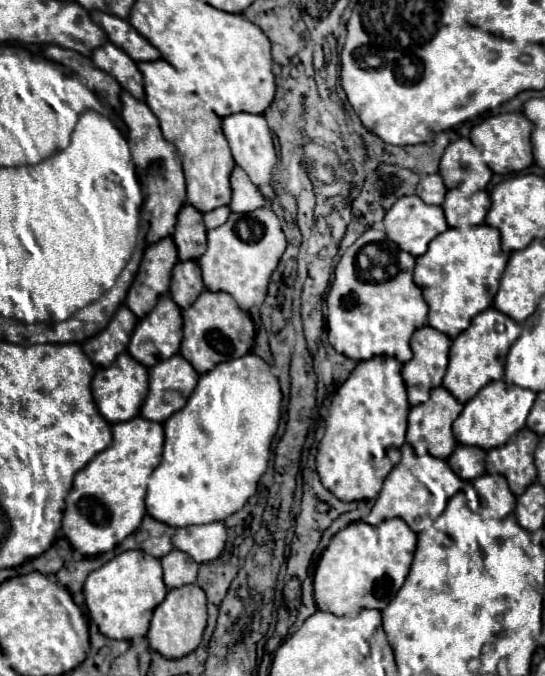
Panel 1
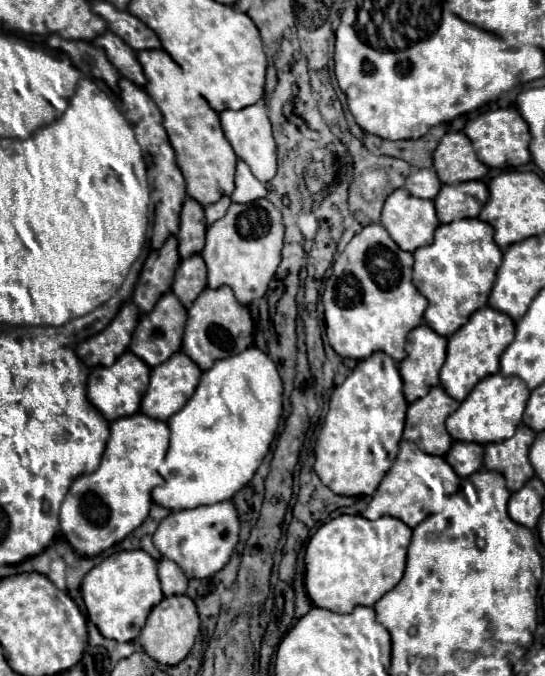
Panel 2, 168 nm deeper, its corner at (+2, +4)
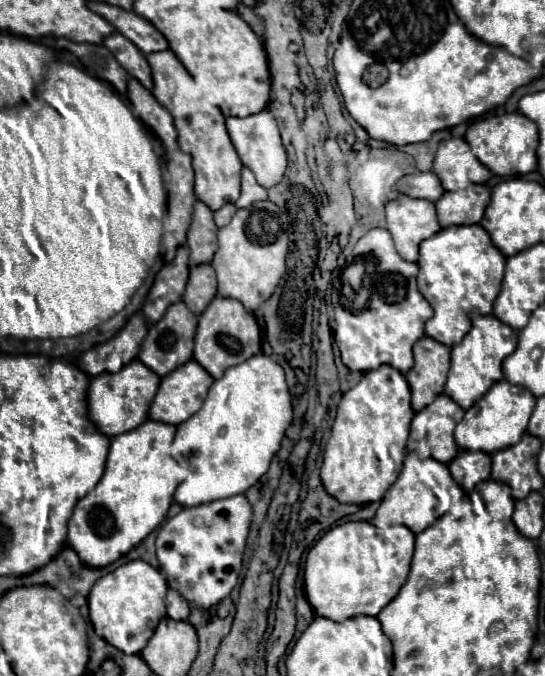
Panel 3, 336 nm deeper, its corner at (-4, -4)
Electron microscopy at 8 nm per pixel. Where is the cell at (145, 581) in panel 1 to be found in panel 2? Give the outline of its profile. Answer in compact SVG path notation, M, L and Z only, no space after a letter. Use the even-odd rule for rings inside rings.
M145 550L115 552L87 572L81 584L81 594L89 620L99 628L99 632L111 640L129 642L141 634L151 608L163 598L157 578L157 560Z

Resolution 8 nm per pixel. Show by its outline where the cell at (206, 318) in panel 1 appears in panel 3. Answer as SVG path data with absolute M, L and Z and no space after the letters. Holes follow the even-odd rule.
M215 296L207 310L199 316L199 326L195 334L195 360L213 376L221 378L223 372L231 366L237 366L239 362L245 362L247 358L261 352L259 346L259 326L253 314L249 314L239 300L233 298L221 298Z

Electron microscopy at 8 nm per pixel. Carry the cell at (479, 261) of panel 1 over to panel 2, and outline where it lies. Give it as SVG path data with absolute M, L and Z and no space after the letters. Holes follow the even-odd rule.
M465 218L465 220L441 224L435 230L433 244L431 246L421 246L421 250L415 250L413 256L415 256L413 284L417 286L417 290L429 302L429 306L425 310L425 322L431 330L435 330L437 334L441 334L445 338L455 334L469 320L469 316L475 310L487 306L487 298L491 294L495 274L497 274L497 268L501 266L501 258L503 258L501 248L493 240L493 228L487 222L479 220L479 218Z

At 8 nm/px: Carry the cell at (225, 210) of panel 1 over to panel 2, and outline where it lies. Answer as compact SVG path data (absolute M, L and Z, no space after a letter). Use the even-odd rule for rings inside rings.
M223 196L219 202L205 206L205 218L207 218L207 222L213 224L215 220L223 218L225 212L227 212L227 208L229 208L229 204L231 204L231 198L229 196Z

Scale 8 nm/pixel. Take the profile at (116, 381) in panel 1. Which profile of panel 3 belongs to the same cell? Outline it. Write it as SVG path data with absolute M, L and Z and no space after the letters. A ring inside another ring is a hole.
M133 360L127 366L123 366L119 372L115 374L99 374L95 378L91 378L89 390L87 390L87 412L91 422L95 424L95 428L113 438L119 436L127 430L133 430L135 426L143 424L147 420L147 410L151 400L157 394L161 378L147 366L143 366L143 362Z

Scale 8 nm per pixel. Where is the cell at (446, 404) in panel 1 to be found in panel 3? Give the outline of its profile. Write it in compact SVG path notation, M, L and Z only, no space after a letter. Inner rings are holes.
M439 394L431 406L415 414L406 451L417 452L421 458L433 458L443 464L451 462L459 452L453 430L463 414L465 410L459 404L447 398L447 394Z

